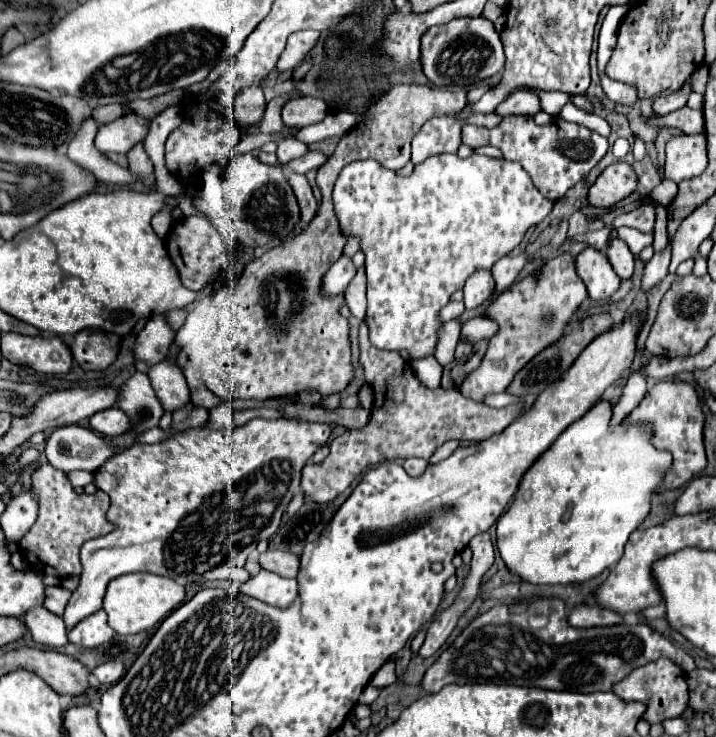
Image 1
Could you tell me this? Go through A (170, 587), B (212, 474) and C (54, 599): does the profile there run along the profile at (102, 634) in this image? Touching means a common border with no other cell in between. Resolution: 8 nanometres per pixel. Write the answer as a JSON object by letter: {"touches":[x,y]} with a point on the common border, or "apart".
{"A":{"touches":[107,621]},"B":{"touches":[84,618]},"C":"apart"}

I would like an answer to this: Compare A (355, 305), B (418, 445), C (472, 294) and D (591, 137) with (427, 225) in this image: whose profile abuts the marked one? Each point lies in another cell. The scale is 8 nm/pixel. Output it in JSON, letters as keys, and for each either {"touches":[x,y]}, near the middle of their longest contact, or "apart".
{"A":{"touches":[365,292]},"B":{"touches":[373,344]},"C":{"touches":[473,274]},"D":{"touches":[529,177]}}

